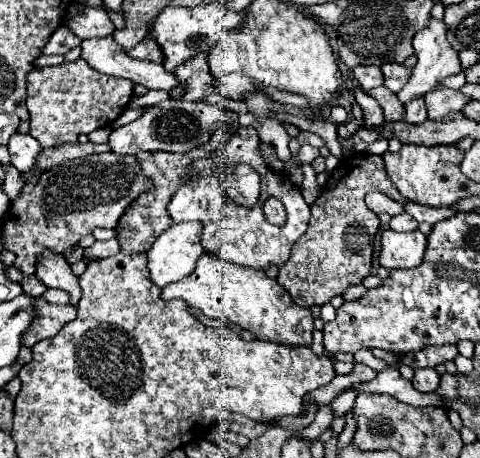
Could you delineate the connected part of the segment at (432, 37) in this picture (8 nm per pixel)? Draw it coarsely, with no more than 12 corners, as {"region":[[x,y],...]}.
{"region":[[443,19],[413,37],[419,61],[401,103],[437,89],[461,71]]}

